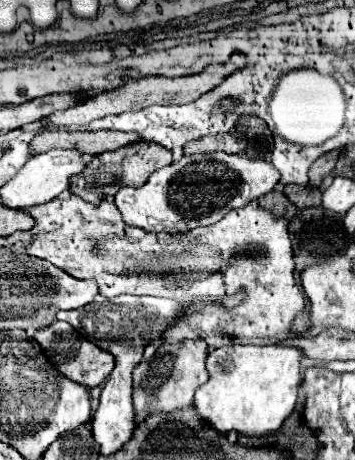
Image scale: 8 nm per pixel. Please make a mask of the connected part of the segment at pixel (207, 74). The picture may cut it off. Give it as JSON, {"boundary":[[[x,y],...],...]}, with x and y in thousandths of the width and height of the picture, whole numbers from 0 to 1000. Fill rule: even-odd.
{"boundary":[[[662,115],[645,133],[634,137],[594,137],[589,146],[577,146],[566,159],[549,163],[521,163],[521,167],[403,167],[386,176],[363,176],[346,189],[330,189],[318,198],[296,198],[279,202],[268,211],[251,211],[245,220],[200,233],[194,241],[161,241],[161,250],[138,254],[138,259],[115,259],[121,272],[166,272],[166,276],[189,276],[189,272],[245,272],[251,263],[285,259],[296,250],[330,250],[330,246],[352,246],[352,241],[380,241],[380,237],[408,237],[420,228],[515,228],[515,224],[538,224],[549,215],[561,215],[572,202],[606,193],[611,185],[628,180],[634,167],[656,163],[662,154],[685,150],[696,141],[690,120]]]}

